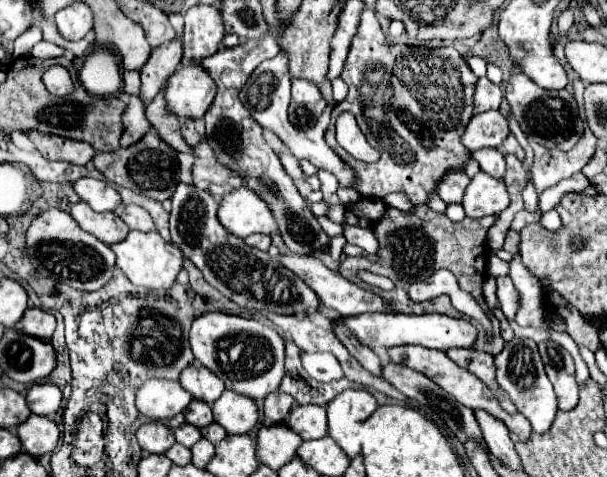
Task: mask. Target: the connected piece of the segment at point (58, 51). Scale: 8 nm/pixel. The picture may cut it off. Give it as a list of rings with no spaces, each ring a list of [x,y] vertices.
[[[40,41],[36,47],[32,47],[32,55],[38,59],[52,59],[52,57],[64,55],[64,49],[50,41]]]

